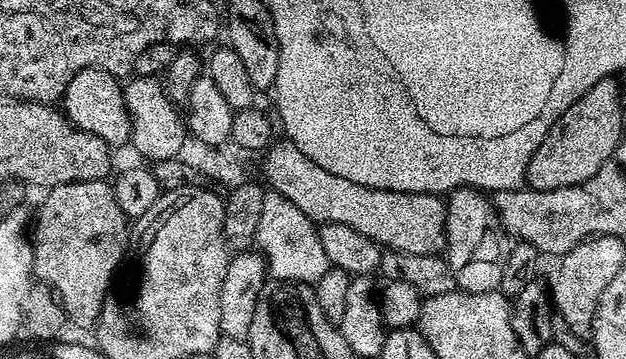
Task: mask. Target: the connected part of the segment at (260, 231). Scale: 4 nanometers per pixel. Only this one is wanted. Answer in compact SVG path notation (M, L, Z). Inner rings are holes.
M271 190L265 195L255 239L256 247L265 257L268 273L276 281L295 281L313 286L331 266L319 242L316 225L299 207L278 192Z

